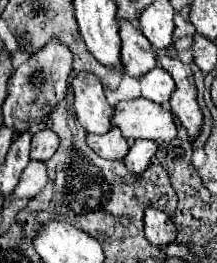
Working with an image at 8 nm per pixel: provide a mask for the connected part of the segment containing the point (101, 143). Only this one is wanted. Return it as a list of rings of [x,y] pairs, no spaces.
[[[111,127],[109,133],[105,135],[87,135],[87,145],[103,159],[123,159],[129,151],[127,141],[123,139],[123,135],[119,135],[117,127]]]

